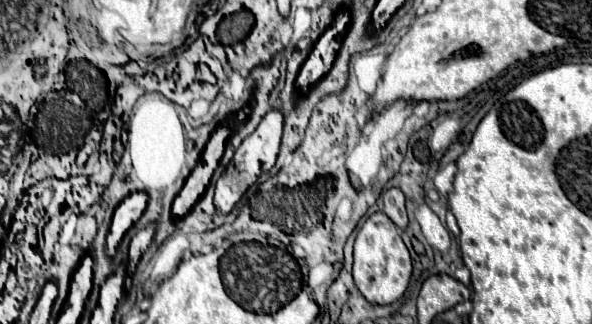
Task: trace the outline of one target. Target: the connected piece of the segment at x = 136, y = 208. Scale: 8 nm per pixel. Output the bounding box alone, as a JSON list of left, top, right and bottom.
[105,193,147,257]

